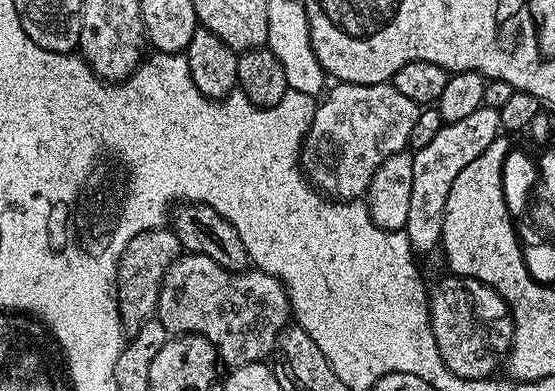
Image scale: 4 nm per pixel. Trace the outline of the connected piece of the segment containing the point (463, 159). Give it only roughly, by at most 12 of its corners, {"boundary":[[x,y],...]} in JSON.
{"boundary":[[498,108],[444,124],[413,155],[407,237],[440,247],[457,174],[500,135]]}

